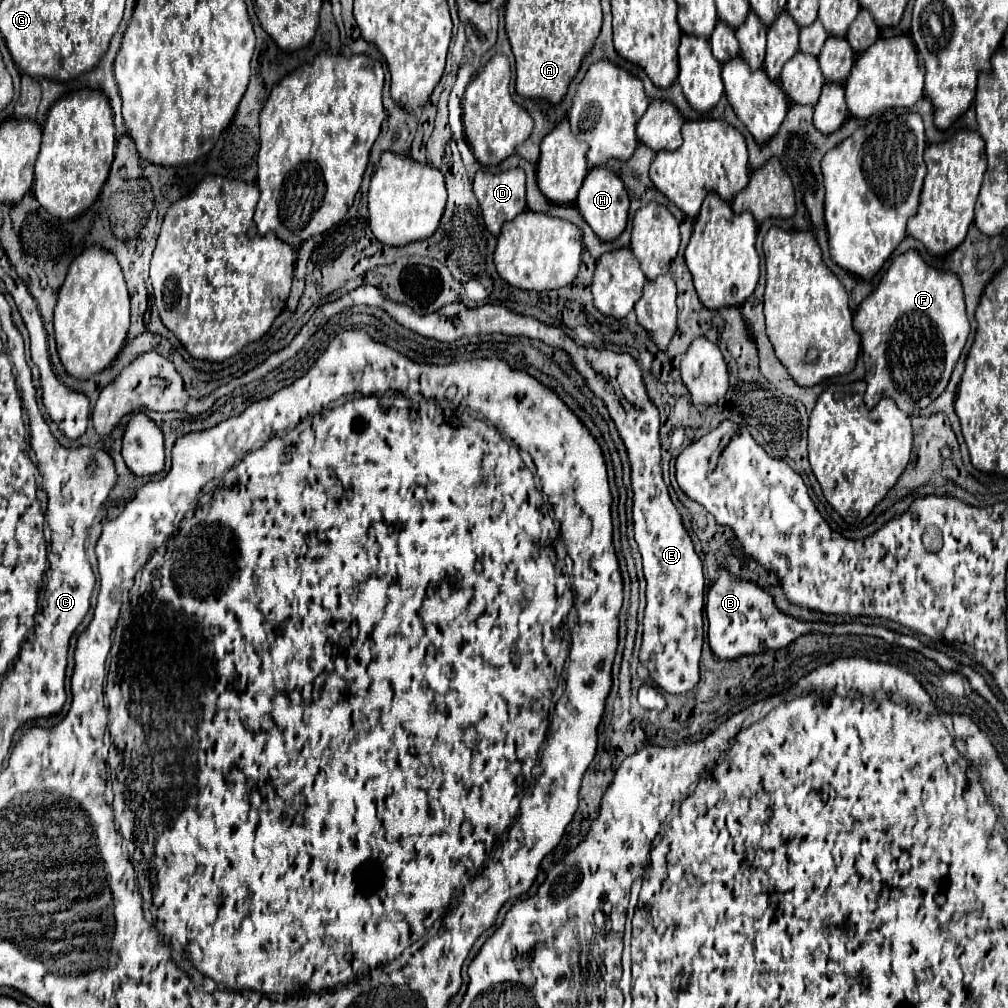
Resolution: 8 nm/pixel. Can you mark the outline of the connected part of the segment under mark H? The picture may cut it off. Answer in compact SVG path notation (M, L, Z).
M600 165L588 171L588 177L584 179L584 185L580 187L576 207L580 215L586 219L586 223L592 227L592 231L602 241L614 241L626 227L630 197L628 197L628 191L624 189L624 183L606 165Z

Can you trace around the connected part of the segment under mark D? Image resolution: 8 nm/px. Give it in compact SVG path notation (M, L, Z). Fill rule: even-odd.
M520 167L502 173L478 171L472 187L482 207L484 223L494 235L500 233L502 223L512 221L516 215L526 211L526 185Z

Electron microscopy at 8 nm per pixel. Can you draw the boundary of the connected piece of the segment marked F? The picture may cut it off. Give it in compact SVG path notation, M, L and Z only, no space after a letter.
M910 249L892 261L888 271L882 275L878 287L858 305L854 313L854 329L862 337L862 353L868 383L864 401L868 409L876 407L876 403L882 397L890 397L904 413L916 415L946 389L950 373L970 335L970 323L964 309L960 279L952 271L930 267L928 263L924 263L918 251Z

